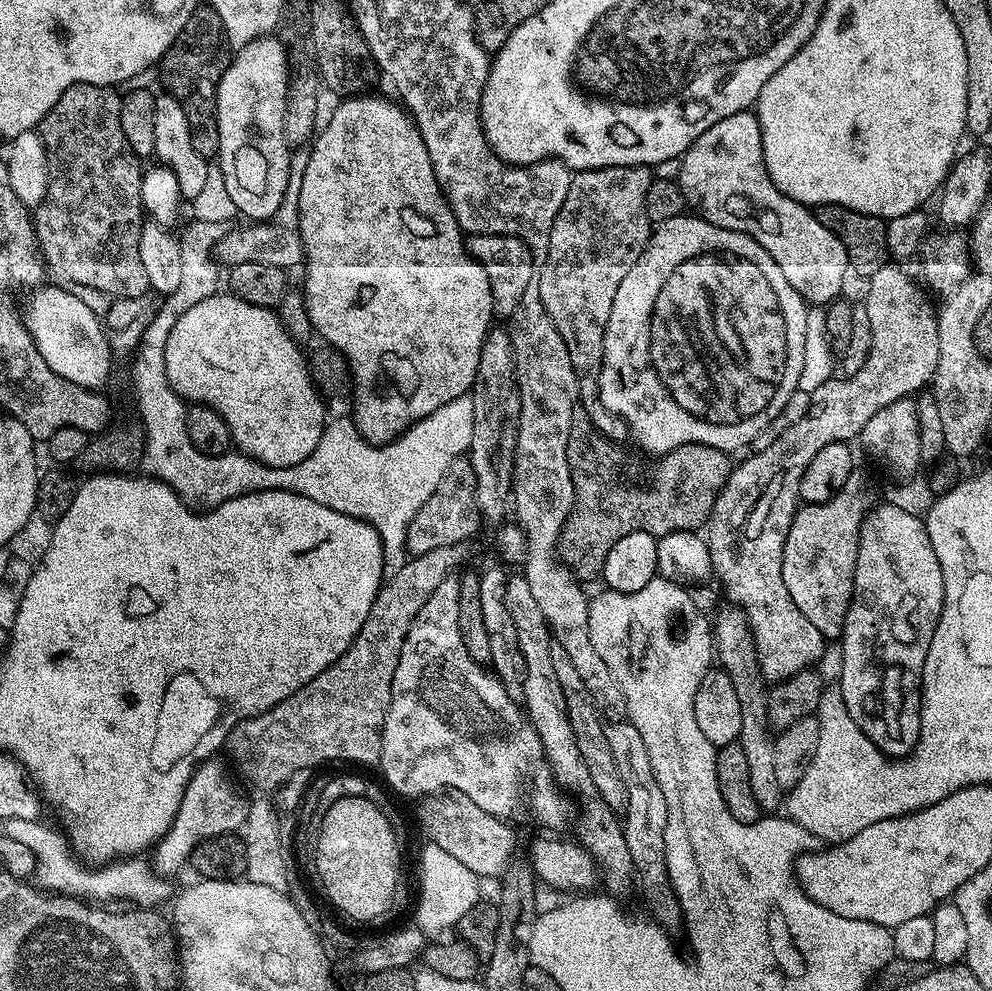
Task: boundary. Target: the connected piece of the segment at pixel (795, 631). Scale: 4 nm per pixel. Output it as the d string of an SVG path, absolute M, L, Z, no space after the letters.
M803 433L788 434L788 440L779 440L780 448L766 446L766 450L752 452L744 464L744 468L737 467L734 475L728 480L720 492L720 499L714 502L714 510L710 521L712 536L710 547L712 549L712 571L720 572L721 584L728 588L728 594L733 605L742 606L748 627L751 628L752 637L759 657L760 673L769 681L775 682L785 676L798 674L802 668L811 668L816 659L824 652L826 641L817 634L814 626L792 604L792 599L782 582L782 550L784 549L784 533L790 530L792 513L801 503L800 481L796 479L796 472L804 472L804 456L812 455L808 443L804 441Z

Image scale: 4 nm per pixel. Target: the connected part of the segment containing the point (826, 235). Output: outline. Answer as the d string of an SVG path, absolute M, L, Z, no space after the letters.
M749 110L730 114L730 118L722 118L722 122L714 122L706 134L702 134L679 157L680 176L678 183L687 200L687 207L699 215L701 220L714 226L722 226L726 230L734 230L754 238L778 262L778 270L786 277L786 282L798 290L798 294L809 305L827 306L841 295L844 279L850 276L846 250L822 222L818 222L815 211L809 210L796 200L791 200L770 178L764 161L762 150L762 130L755 111Z

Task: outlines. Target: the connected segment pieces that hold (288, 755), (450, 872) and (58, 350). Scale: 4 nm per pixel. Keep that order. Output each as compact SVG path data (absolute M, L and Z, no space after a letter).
M451 544L438 546L438 550L430 550L430 554L411 557L404 563L402 570L391 573L383 581L374 606L370 606L370 614L366 614L362 630L346 654L338 658L338 662L322 670L318 678L310 678L310 682L290 694L290 698L278 702L273 708L267 708L262 714L239 720L232 727L226 741L227 751L232 751L233 762L254 787L265 788L263 791L268 794L275 793L296 770L302 770L303 767L315 769L316 764L324 764L327 760L353 760L356 764L379 765L382 730L392 701L394 670L398 670L398 658L402 654L406 634L410 634L410 626L414 618L418 618L418 610L426 606L426 598L434 594L438 582L453 575L461 567L459 564L464 560L464 550L464 544Z
M431 842L425 843L420 852L420 901L416 904L415 927L425 937L436 938L439 932L447 928L455 929L462 914L470 910L481 899L478 877L458 862L451 854L446 854L442 847Z
M40 286L28 300L28 314L25 321L32 326L40 324L38 336L41 341L48 340L46 355L50 370L62 374L70 382L83 388L103 389L108 375L112 372L112 350L108 346L108 336L104 333L101 317L96 316L81 299L76 298L67 287L44 288Z

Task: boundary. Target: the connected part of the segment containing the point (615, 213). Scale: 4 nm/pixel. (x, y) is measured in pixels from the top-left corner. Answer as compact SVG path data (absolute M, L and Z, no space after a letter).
M642 164L577 171L570 190L566 190L566 202L562 202L558 218L554 218L550 246L538 264L538 302L554 322L554 330L562 334L570 366L574 366L576 380L582 386L599 385L606 322L610 322L614 294L618 294L622 278L630 274L630 266L638 262L652 235L654 223L646 210L652 172L651 167Z

